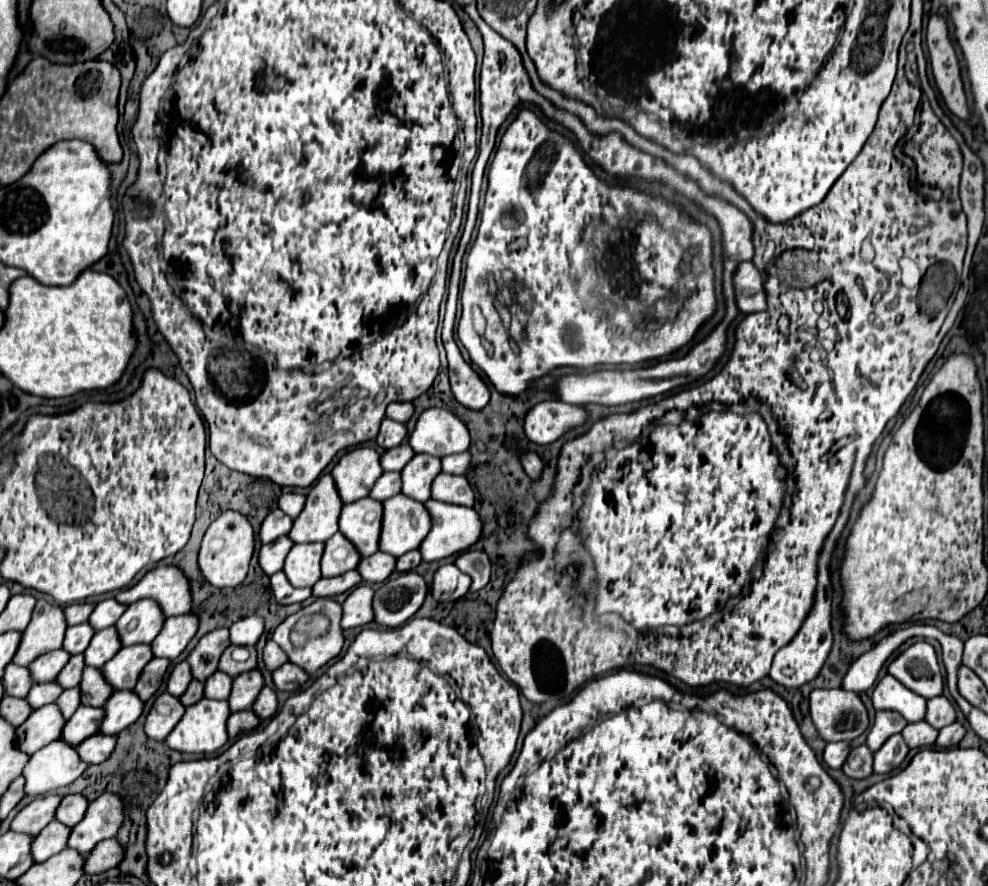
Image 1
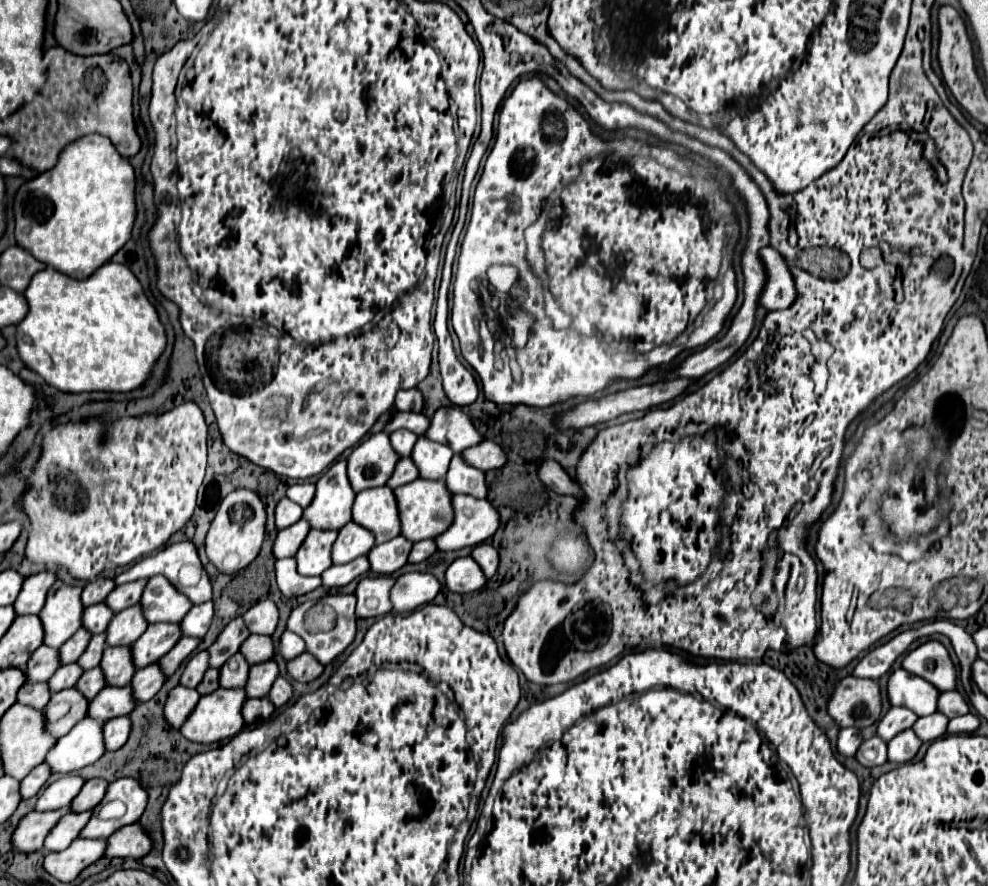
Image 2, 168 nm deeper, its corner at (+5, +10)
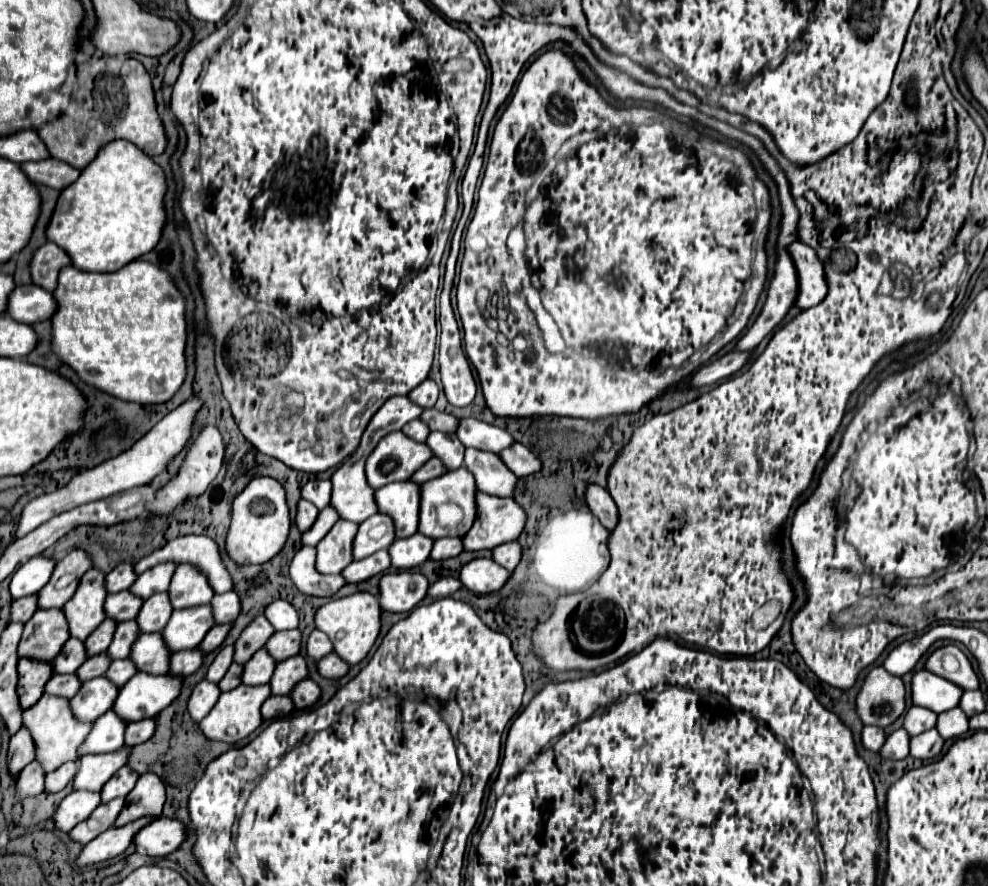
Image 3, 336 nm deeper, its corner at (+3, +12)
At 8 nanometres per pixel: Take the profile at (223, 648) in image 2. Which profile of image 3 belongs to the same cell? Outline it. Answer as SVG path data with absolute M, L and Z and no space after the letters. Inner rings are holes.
M257 616L251 620L251 624L241 632L241 636L235 642L235 654L233 660L243 664L247 662L247 658L251 658L251 654L255 654L255 650L263 648L267 638L273 634L275 630L269 626L269 622L263 616Z

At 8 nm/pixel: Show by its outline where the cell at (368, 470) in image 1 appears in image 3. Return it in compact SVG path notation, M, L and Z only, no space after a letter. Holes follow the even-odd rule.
M389 432L365 460L365 476L371 488L381 488L409 476L431 458L425 444L413 442L403 432Z

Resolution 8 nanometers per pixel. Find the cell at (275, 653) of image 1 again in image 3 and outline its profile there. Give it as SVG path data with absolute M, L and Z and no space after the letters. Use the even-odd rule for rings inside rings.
M313 630L313 632L309 634L307 642L305 642L305 652L307 652L309 658L319 660L319 658L323 658L325 654L331 652L331 640L329 640L323 632Z

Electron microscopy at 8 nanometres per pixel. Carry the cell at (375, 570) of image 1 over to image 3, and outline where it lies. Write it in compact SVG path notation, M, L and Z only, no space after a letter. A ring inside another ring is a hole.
M413 534L409 538L397 538L389 546L391 566L397 570L409 570L419 564L423 564L429 558L433 538L427 538L423 534Z

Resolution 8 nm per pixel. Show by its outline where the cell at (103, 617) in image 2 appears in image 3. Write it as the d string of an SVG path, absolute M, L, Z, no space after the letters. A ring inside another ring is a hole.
M127 590L125 592L119 592L119 594L109 594L105 598L105 616L107 618L113 618L115 622L123 622L123 620L131 620L135 618L135 614L139 612L139 606L143 604L141 598L129 594Z

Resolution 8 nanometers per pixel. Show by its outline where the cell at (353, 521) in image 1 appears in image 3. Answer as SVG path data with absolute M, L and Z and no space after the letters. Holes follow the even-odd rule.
M391 482L375 490L375 504L379 514L387 514L395 524L395 536L407 538L417 532L419 520L419 484Z

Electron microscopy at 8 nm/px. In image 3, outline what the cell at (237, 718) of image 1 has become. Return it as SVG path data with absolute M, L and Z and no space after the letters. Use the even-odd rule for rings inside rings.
M269 696L261 706L261 716L265 720L273 720L273 718L283 718L283 716L291 714L293 710L295 710L295 706L289 696Z

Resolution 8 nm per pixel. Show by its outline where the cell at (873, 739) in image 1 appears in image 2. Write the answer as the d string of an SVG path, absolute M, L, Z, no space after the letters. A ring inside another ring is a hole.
M891 708L877 724L877 736L881 736L883 740L891 740L893 736L897 736L903 730L909 730L919 716L915 716L915 712L911 712L909 708Z

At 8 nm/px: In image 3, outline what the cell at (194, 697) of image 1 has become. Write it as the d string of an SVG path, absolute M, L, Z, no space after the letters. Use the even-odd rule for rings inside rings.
M233 662L233 664L229 666L229 670L225 672L225 676L221 678L221 682L217 684L217 686L219 686L219 690L221 690L221 692L227 692L227 690L233 690L235 686L239 686L239 684L241 684L241 682L239 682L241 672L243 672L243 666Z

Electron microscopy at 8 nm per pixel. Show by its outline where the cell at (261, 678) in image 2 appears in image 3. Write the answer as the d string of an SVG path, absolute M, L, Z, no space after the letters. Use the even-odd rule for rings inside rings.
M291 656L283 662L277 662L275 672L269 680L271 686L271 694L273 696L287 696L293 686L303 680L307 676L307 664L303 660L303 656Z

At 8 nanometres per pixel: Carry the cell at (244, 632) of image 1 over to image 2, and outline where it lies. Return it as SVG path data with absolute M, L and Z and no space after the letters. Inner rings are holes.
M261 600L251 610L243 614L249 630L253 634L273 634L279 622L279 608L273 600Z

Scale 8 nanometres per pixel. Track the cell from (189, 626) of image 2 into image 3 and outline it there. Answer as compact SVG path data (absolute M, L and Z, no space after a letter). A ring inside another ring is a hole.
M225 592L225 594L213 596L211 608L213 608L215 624L229 624L233 622L233 618L237 618L241 606L239 606L239 598L235 592Z

